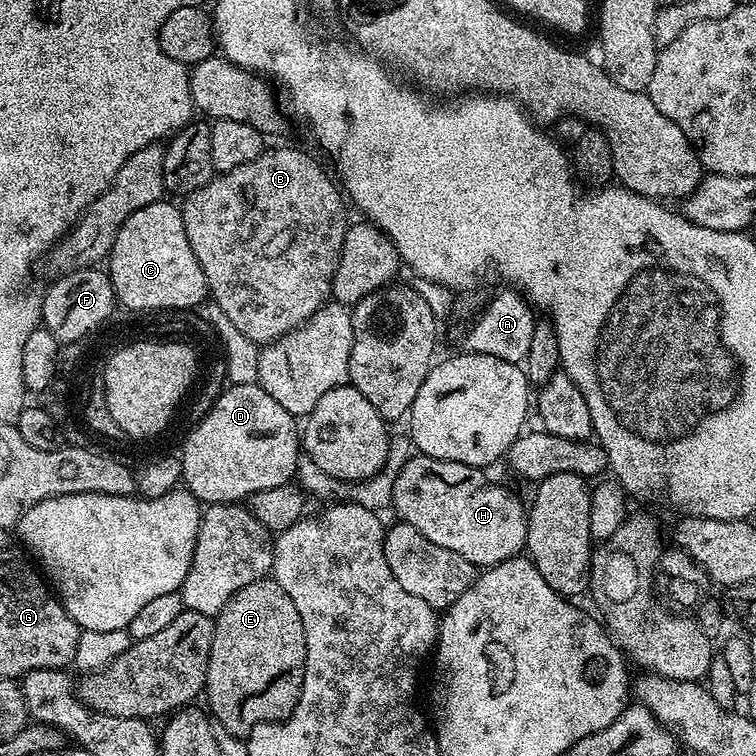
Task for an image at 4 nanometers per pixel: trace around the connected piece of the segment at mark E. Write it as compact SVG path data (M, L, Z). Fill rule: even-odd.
M271 578L242 586L214 618L214 642L203 690L211 719L231 736L247 737L254 726L277 719L271 688L284 692L283 711L292 712L302 690L305 666L306 634L286 590Z

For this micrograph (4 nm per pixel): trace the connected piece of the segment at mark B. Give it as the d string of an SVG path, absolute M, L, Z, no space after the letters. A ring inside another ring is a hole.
M265 147L250 162L242 166L234 166L234 170L213 175L212 180L206 186L187 193L183 197L184 204L180 208L182 222L186 226L186 239L190 241L190 250L194 250L194 258L198 258L198 266L202 266L202 274L206 274L206 282L211 299L220 307L222 314L246 334L246 338L253 340L257 346L272 343L280 339L286 333L294 331L300 325L306 323L319 308L329 303L332 294L332 279L336 273L336 267L340 261L340 252L344 249L344 236L348 232L350 217L344 213L345 197L338 187L337 181L324 173L324 168L316 160L311 160L304 152L296 148L272 148Z

